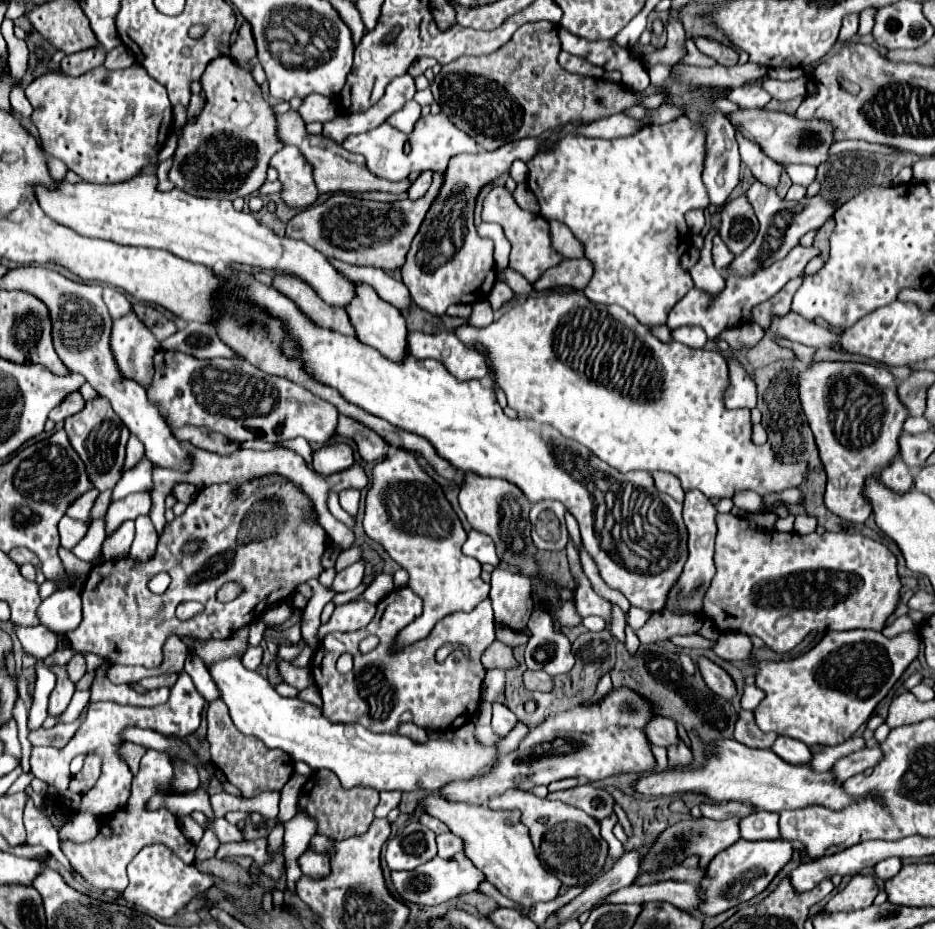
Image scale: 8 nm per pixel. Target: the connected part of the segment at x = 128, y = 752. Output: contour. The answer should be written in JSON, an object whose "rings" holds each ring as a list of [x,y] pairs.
{"rings":[[[131,743],[125,745],[125,761],[129,763],[131,773],[137,773],[139,771],[139,761],[145,755],[145,751],[147,749],[143,745],[131,745]]]}

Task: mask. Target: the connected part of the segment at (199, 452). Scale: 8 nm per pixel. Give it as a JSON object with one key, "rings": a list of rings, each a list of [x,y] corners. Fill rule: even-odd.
{"rings":[[[181,441],[181,447],[187,447],[187,453],[189,453],[189,463],[193,465],[187,473],[179,473],[175,469],[165,469],[165,467],[157,467],[153,465],[153,491],[151,491],[151,499],[153,499],[153,505],[151,505],[151,521],[157,529],[157,535],[161,535],[163,527],[165,527],[165,515],[163,515],[163,501],[167,497],[167,493],[173,489],[175,483],[193,483],[197,485],[199,489],[201,487],[207,487],[211,483],[225,483],[225,481],[233,481],[233,483],[241,483],[245,479],[253,479],[253,477],[261,477],[261,475],[267,475],[267,473],[279,473],[279,475],[285,475],[287,479],[291,479],[293,483],[301,485],[303,491],[307,495],[311,495],[313,503],[315,503],[315,511],[319,515],[319,525],[327,531],[327,535],[333,539],[333,543],[337,545],[337,549],[349,549],[355,541],[355,535],[353,531],[347,531],[347,527],[337,521],[329,507],[327,507],[327,497],[329,497],[329,491],[333,493],[341,493],[345,489],[367,489],[369,487],[369,479],[361,467],[361,463],[353,463],[347,471],[339,471],[339,473],[333,473],[333,475],[321,475],[313,469],[309,469],[307,461],[293,453],[293,451],[287,451],[287,449],[271,449],[271,451],[235,451],[231,455],[219,455],[219,453],[211,453],[211,451],[205,451],[205,449],[197,449],[193,447],[191,443],[187,441]]]}

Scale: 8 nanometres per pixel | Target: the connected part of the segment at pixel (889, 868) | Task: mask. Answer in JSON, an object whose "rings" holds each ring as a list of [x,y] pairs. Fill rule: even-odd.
{"rings":[[[889,857],[889,859],[883,859],[881,863],[877,863],[877,865],[873,867],[873,875],[875,875],[877,879],[889,879],[889,877],[893,877],[899,869],[901,869],[901,859]]]}

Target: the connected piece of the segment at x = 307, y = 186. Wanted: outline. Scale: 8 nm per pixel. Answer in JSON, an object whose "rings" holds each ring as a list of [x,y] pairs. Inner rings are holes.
{"rings":[[[283,147],[271,159],[271,167],[279,171],[283,183],[283,199],[289,207],[307,207],[311,205],[319,191],[311,177],[311,167],[297,151],[297,147]]]}

